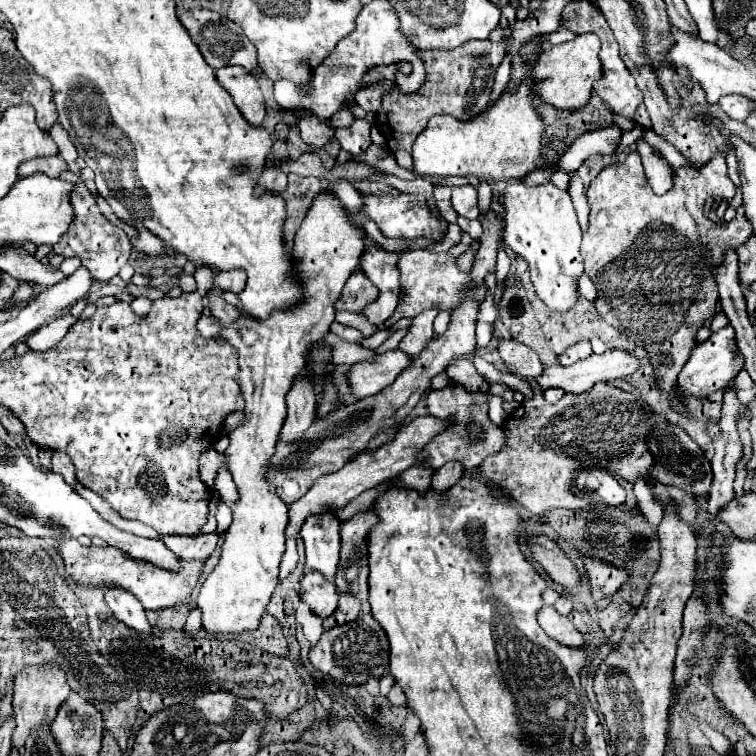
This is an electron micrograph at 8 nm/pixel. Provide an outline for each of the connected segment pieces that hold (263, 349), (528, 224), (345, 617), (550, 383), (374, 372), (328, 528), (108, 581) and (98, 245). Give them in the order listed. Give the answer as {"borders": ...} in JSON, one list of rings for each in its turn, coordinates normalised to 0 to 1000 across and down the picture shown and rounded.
{"borders":[[[[425,254],[393,304],[385,333],[390,365],[403,381],[396,405],[372,413],[364,410],[353,423],[327,421],[319,415],[303,434],[295,434],[282,418],[269,418],[261,426],[261,437],[269,444],[295,444],[313,460],[316,495],[311,503],[324,526],[324,553],[308,571],[303,571],[303,593],[298,595],[300,622],[313,640],[316,659],[306,669],[308,690],[298,704],[292,738],[269,770],[261,791],[261,802],[269,810],[269,828],[276,839],[316,841],[321,836],[335,836],[343,828],[343,817],[369,770],[369,743],[377,733],[382,669],[364,656],[364,643],[351,635],[351,624],[364,601],[364,587],[380,550],[377,521],[390,497],[403,487],[406,463],[411,463],[409,458],[425,452],[435,439],[435,431],[443,423],[440,402],[448,397],[464,360],[475,352],[480,325],[480,307],[462,294],[448,262],[438,254]]],[[[684,238],[671,246],[665,272],[671,280],[665,317],[700,349],[702,373],[716,399],[739,415],[758,410],[766,397],[766,365],[771,362],[771,344],[766,336],[769,302],[755,259],[729,241],[697,249],[689,238]]],[[[451,786],[446,807],[435,817],[430,817],[430,831],[435,833],[440,828],[451,828],[451,825],[459,825],[459,823],[470,820],[472,812],[475,812],[475,807],[478,807],[478,802],[480,799],[470,796],[467,786]]],[[[803,463],[800,468],[782,468],[779,474],[761,479],[758,484],[726,484],[710,508],[724,513],[745,513],[747,519],[769,521],[787,511],[787,505],[806,505],[837,495],[845,487],[845,476],[824,463]]],[[[525,460],[501,468],[491,476],[464,481],[462,487],[464,521],[478,529],[509,516],[512,511],[517,511],[517,505],[522,505],[522,500],[530,495],[530,489],[536,489],[541,479],[544,474]]],[[[446,677],[406,683],[396,706],[403,714],[406,751],[425,757],[433,767],[440,767],[448,746],[448,714],[451,714]]],[[[83,714],[75,722],[75,730],[86,741],[86,757],[94,759],[102,770],[112,775],[160,775],[171,783],[176,783],[181,791],[187,791],[187,799],[192,807],[213,807],[222,803],[253,802],[253,783],[258,772],[263,770],[266,754],[271,743],[263,741],[242,741],[237,738],[237,754],[210,754],[210,749],[200,749],[200,743],[189,743],[181,738],[173,738],[171,733],[163,733],[163,728],[139,722],[110,722],[102,714]]],[[[102,241],[102,249],[99,254],[94,257],[94,270],[102,280],[102,288],[99,294],[94,296],[91,307],[70,325],[70,333],[73,336],[81,336],[86,341],[91,339],[102,339],[110,352],[120,360],[120,365],[126,370],[147,370],[152,362],[157,362],[157,354],[171,344],[173,339],[173,320],[171,320],[171,312],[152,296],[147,296],[128,275],[128,267],[126,267],[126,259],[115,251],[112,243]]]]}

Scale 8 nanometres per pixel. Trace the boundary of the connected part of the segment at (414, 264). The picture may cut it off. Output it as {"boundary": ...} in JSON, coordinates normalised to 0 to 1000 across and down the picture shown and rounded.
{"boundary":[[[567,331],[536,333],[528,341],[528,360],[530,360],[530,381],[536,384],[536,392],[530,392],[522,415],[509,426],[509,431],[520,431],[528,421],[549,421],[562,407],[570,405],[581,405],[583,410],[599,413],[602,405],[607,402],[610,386],[620,376],[620,362],[612,362],[602,352],[602,341],[594,339],[591,333],[586,336],[573,336]]]}

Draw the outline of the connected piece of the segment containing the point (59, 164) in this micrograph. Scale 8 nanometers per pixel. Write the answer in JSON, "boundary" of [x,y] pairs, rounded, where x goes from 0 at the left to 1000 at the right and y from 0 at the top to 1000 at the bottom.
{"boundary":[[[75,204],[75,206],[65,206],[65,209],[44,209],[36,212],[25,220],[25,235],[30,233],[41,233],[46,228],[57,228],[65,235],[75,235],[83,225],[89,225],[89,214]]]}

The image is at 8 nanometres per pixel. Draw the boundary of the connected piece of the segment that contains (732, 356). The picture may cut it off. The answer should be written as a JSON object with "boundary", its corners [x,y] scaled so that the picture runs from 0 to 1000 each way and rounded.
{"boundary":[[[959,431],[951,439],[940,442],[940,447],[935,452],[925,455],[917,463],[914,476],[898,495],[898,511],[901,511],[901,516],[911,519],[914,524],[925,524],[925,526],[938,524],[940,519],[962,511],[967,505],[967,500],[972,500],[972,495],[978,495],[983,481],[985,481],[985,474],[975,460],[972,437],[970,437],[970,431]]]}

